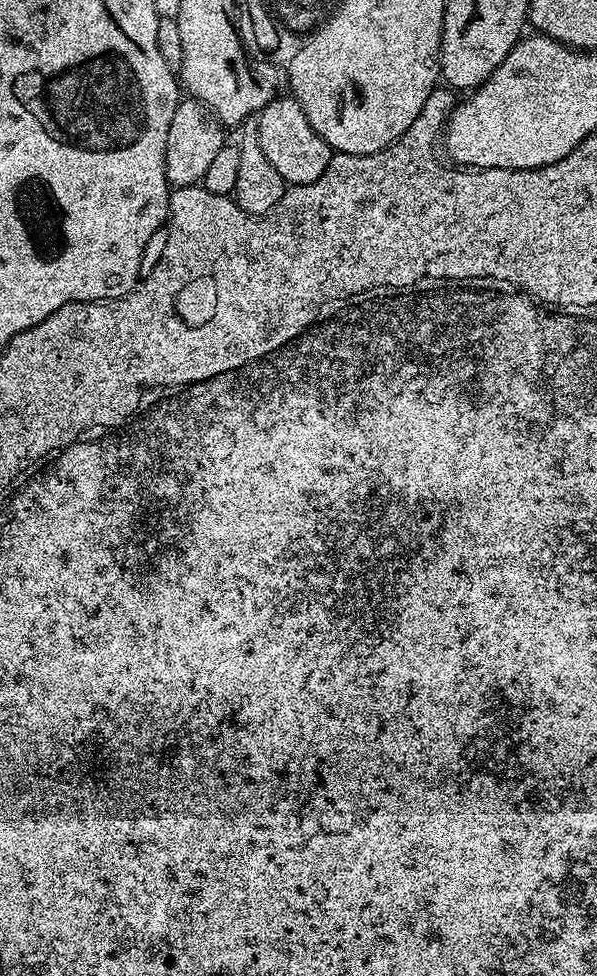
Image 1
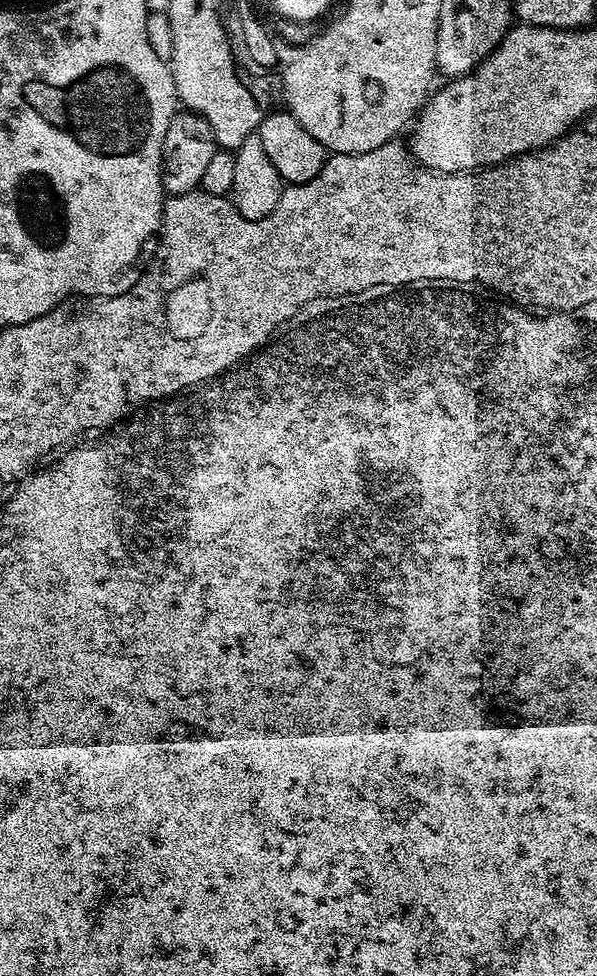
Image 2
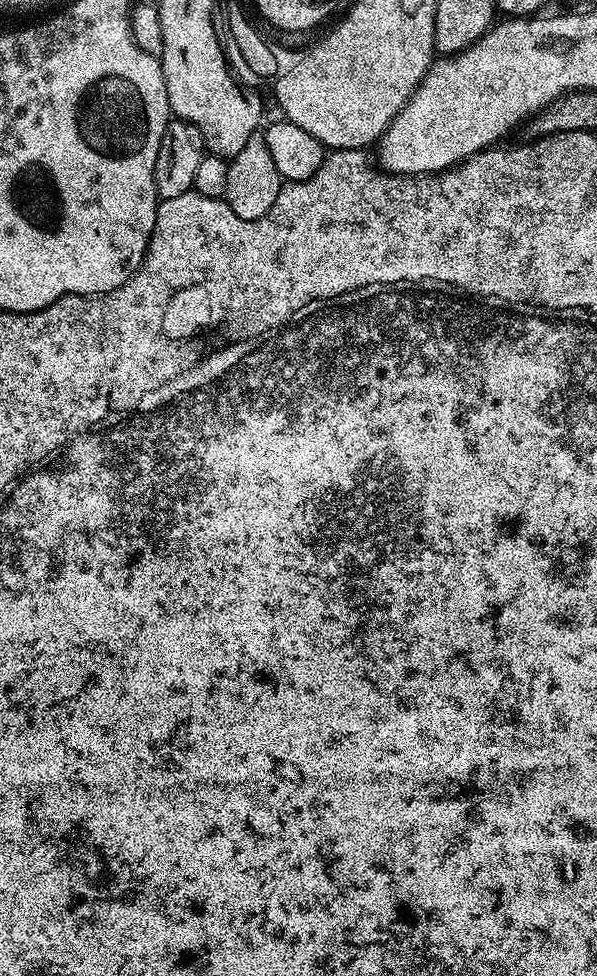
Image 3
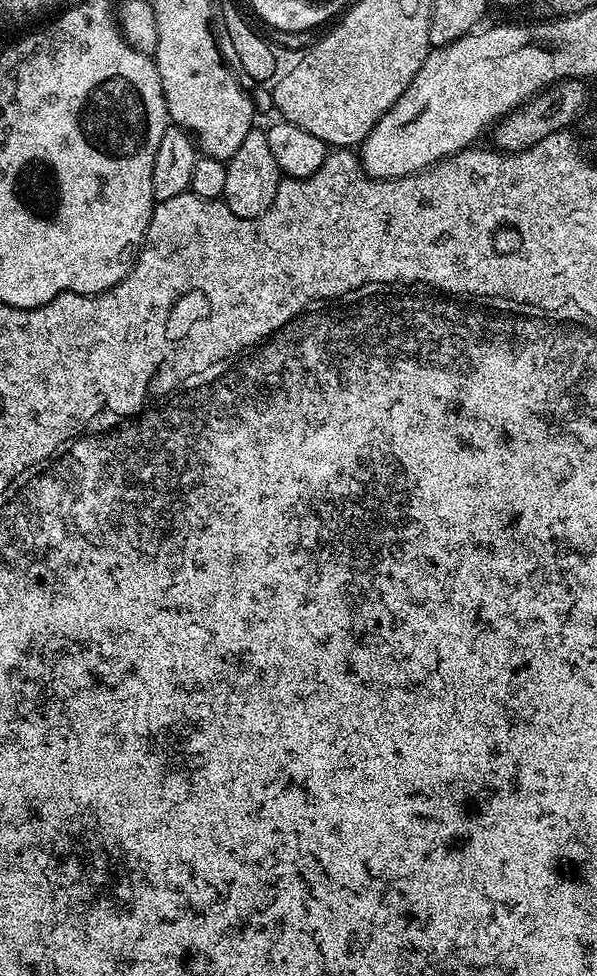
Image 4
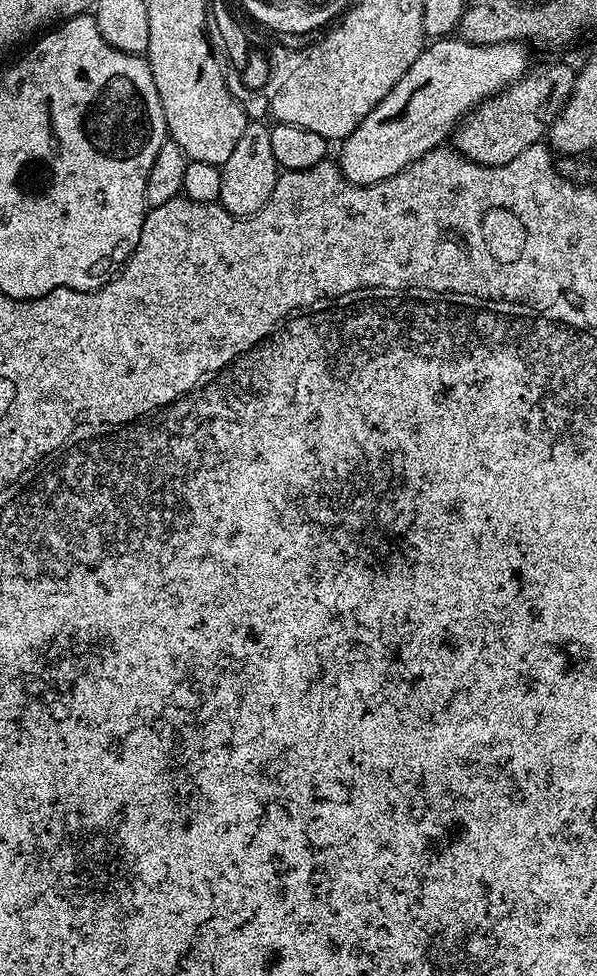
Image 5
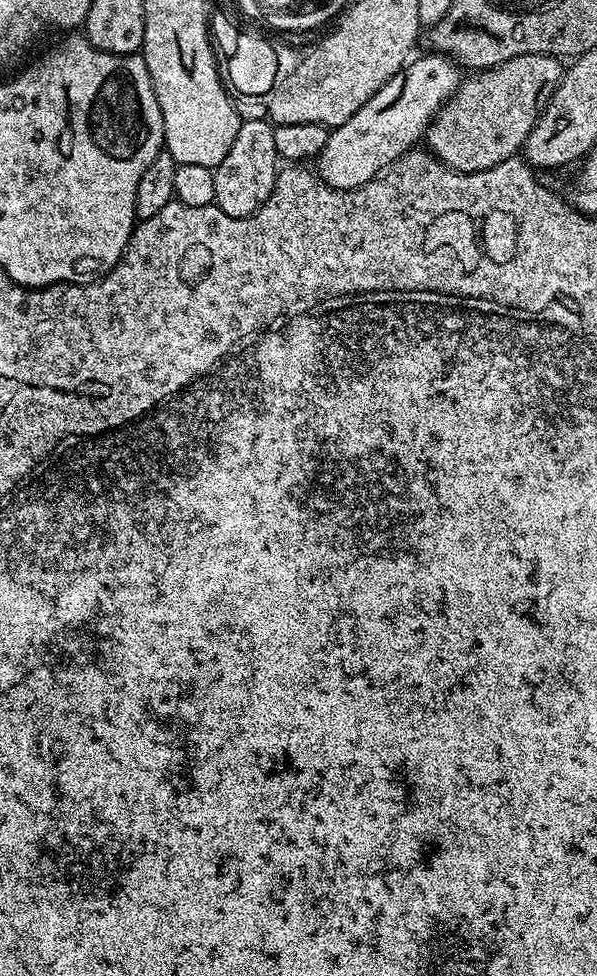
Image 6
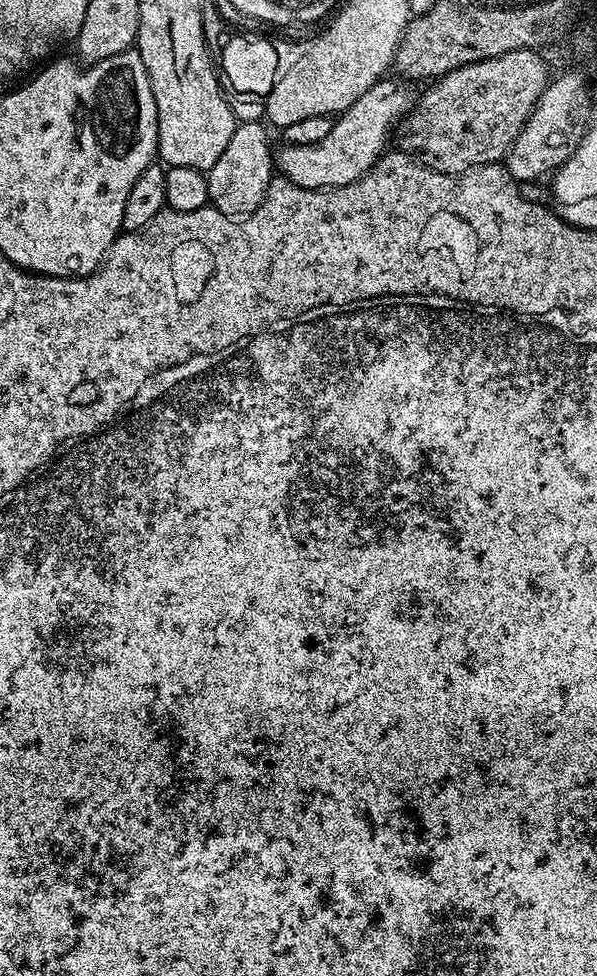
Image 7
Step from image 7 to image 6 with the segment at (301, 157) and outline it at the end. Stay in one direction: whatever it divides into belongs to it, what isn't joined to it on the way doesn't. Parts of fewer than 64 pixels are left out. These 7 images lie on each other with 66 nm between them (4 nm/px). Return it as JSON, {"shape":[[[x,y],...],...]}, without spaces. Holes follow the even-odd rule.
{"shape":[[[427,55],[405,64],[354,118],[329,131],[326,146],[314,161],[314,171],[325,184],[338,190],[361,188],[425,139],[428,123],[456,93],[462,79],[461,69],[452,57]]]}

